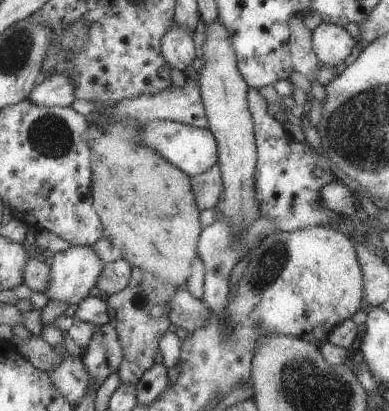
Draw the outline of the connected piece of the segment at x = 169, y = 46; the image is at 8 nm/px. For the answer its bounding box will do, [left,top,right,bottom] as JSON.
[161,23,197,73]

